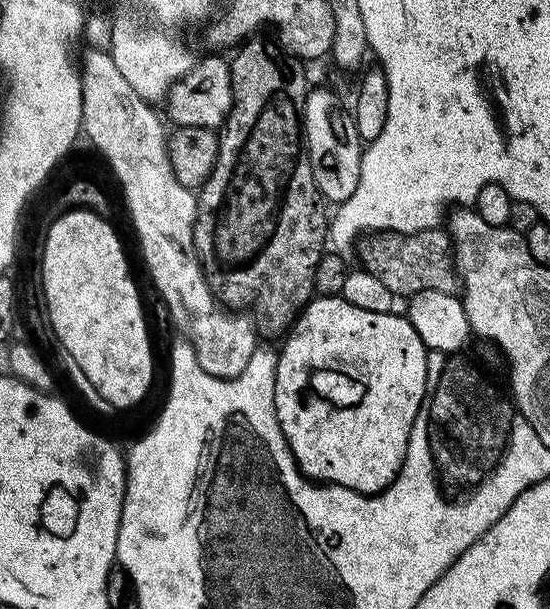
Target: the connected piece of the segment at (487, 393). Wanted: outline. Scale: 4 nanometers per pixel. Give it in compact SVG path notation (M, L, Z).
M451 356L448 357L445 368L441 372L441 376L433 384L433 389L429 394L429 410L431 406L431 418L429 417L429 425L427 431L429 432L429 448L431 449L431 455L435 461L435 473L442 485L447 486L467 486L466 488L474 488L487 477L488 474L494 470L495 465L499 463L500 458L503 457L503 453L507 451L507 441L511 439L511 423L516 421L517 414L513 409L513 402L506 393L503 394L474 366L471 362L466 362L465 359L459 358L463 356Z

